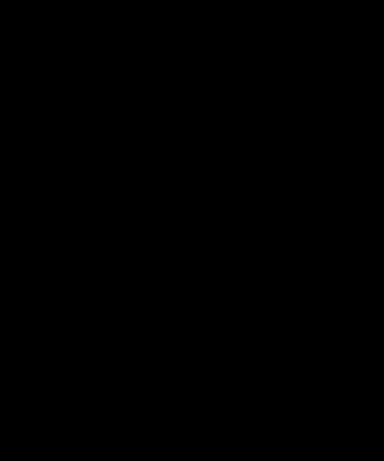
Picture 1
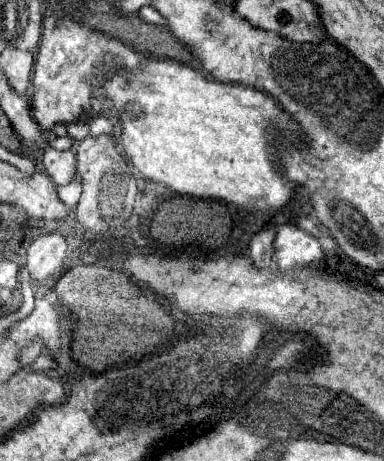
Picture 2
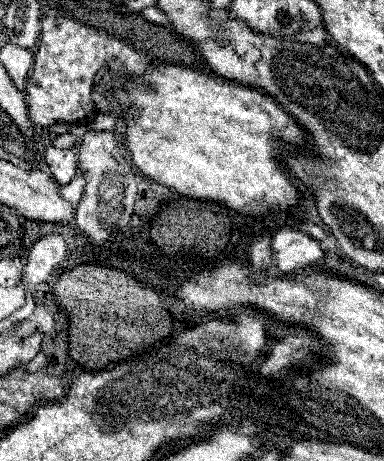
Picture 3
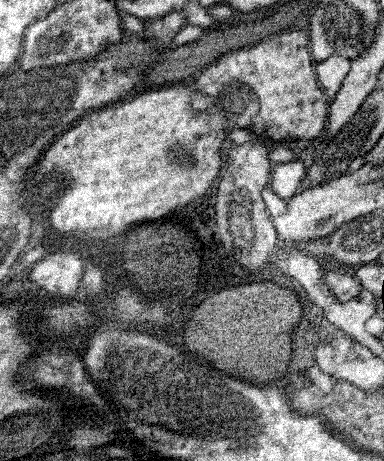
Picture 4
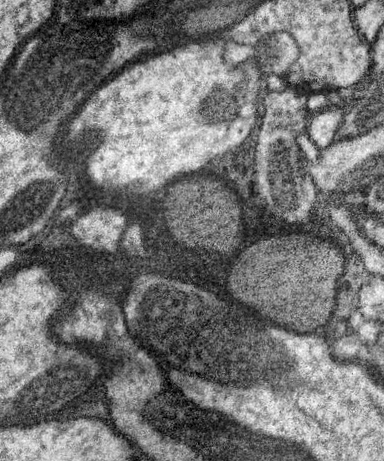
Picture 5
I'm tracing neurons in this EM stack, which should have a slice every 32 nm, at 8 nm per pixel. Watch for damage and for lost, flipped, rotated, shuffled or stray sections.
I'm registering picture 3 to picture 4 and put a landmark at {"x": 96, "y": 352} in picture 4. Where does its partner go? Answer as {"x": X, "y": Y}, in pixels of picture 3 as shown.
{"x": 258, "y": 332}

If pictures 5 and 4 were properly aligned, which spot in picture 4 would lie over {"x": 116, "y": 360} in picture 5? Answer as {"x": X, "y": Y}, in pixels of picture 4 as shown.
{"x": 75, "y": 409}

